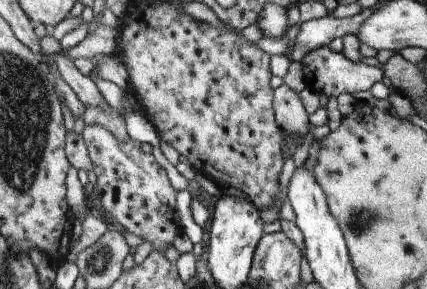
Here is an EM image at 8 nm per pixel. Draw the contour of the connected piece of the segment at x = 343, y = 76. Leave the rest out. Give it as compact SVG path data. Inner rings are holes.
M329 45L310 51L302 59L301 64L307 87L328 97L334 96L337 98L342 93L353 95L355 92L368 91L374 83L382 81L385 76L384 70L379 64L370 61L352 63L344 54L332 51Z

